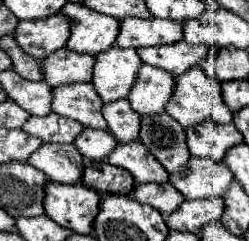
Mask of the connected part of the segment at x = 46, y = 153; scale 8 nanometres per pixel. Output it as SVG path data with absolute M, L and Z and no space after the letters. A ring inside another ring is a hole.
M43 143L37 151L31 153L27 163L37 167L51 181L57 183L79 183L85 169L85 159L83 155L79 155L73 143ZM65 177L73 177L73 179L65 179Z

